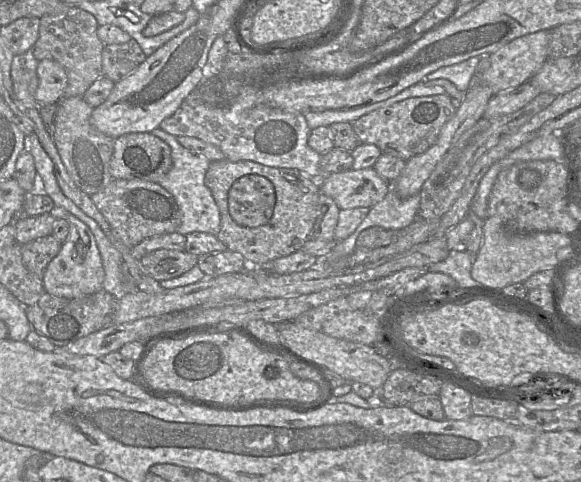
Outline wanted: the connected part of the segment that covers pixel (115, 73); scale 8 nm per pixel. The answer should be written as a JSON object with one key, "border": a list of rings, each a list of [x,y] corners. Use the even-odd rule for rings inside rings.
{"border":[[[133,38],[126,43],[105,45],[102,52],[103,75],[119,82],[133,73],[146,58]]]}

